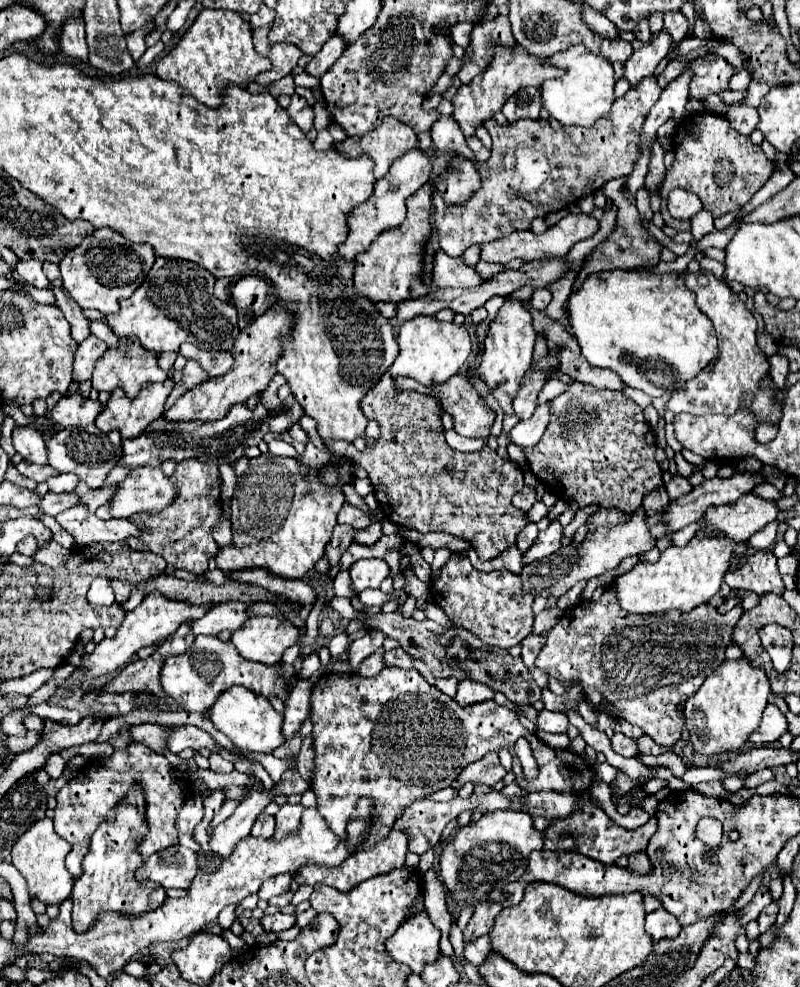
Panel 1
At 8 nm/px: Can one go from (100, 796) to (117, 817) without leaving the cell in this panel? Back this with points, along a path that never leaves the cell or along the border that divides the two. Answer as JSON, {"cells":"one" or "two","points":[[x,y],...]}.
{"cells":"two","points":[[94,832],[103,824],[108,812],[115,808],[116,804],[123,800],[123,797],[126,797],[130,789]]}

